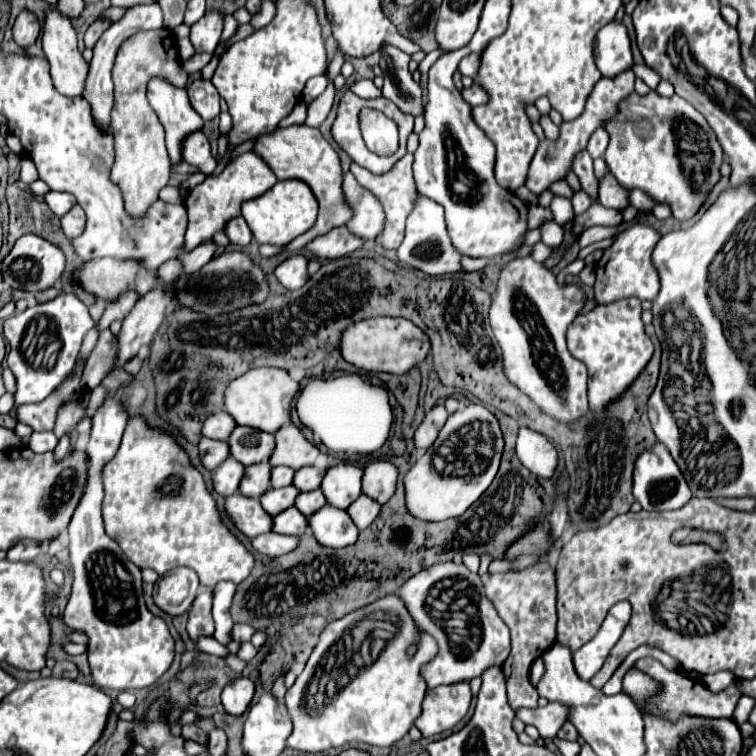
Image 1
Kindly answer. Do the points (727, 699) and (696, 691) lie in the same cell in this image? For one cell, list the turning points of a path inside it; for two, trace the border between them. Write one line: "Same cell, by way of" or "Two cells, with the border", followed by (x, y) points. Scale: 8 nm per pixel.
Same cell, by way of (712, 700)

